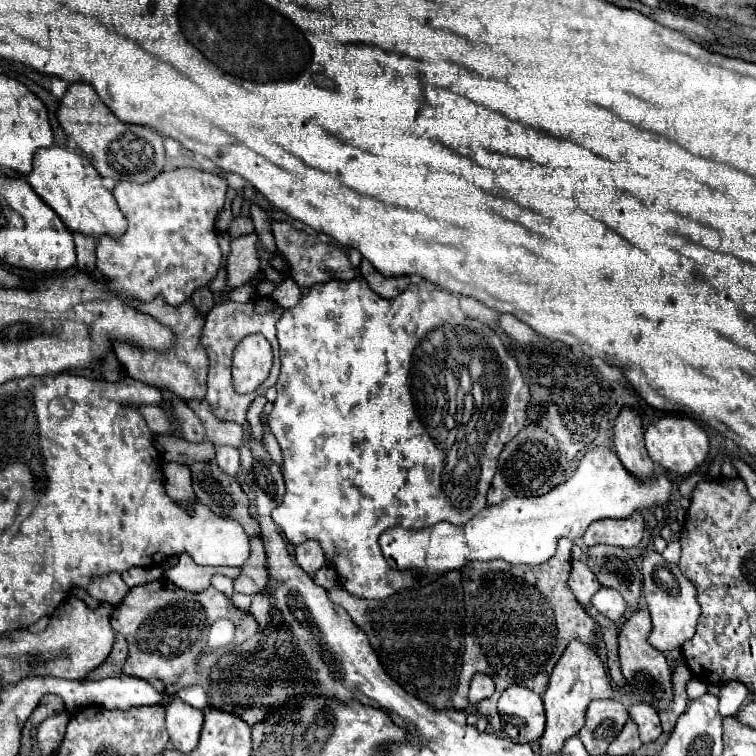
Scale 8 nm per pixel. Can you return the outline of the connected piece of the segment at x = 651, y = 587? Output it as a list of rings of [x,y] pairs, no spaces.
[[[645,552],[643,566],[641,566],[641,576],[643,576],[643,596],[647,602],[647,608],[651,612],[651,634],[649,634],[649,644],[659,650],[659,652],[669,652],[683,642],[691,640],[695,634],[697,618],[701,614],[701,606],[697,604],[697,594],[693,584],[681,574],[677,564],[669,564],[659,552]]]

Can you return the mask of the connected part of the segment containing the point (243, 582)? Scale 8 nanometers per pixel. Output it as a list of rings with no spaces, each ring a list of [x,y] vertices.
[[[259,536],[249,538],[249,560],[241,566],[241,574],[235,578],[235,592],[257,594],[265,590],[269,572],[265,568],[265,550]]]

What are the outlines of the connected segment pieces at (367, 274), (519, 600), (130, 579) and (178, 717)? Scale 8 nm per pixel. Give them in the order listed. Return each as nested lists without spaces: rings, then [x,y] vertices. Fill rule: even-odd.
[[[361,260],[359,266],[363,278],[369,282],[369,286],[373,288],[373,292],[377,292],[381,298],[395,298],[397,294],[401,294],[411,282],[409,276],[383,276],[379,274],[373,264],[369,264],[369,260]]]
[[[561,540],[555,556],[539,566],[513,566],[505,560],[469,562],[461,568],[465,590],[465,654],[459,676],[459,686],[453,696],[453,708],[465,710],[471,676],[483,672],[491,676],[497,690],[491,698],[481,700],[477,710],[499,732],[497,700],[513,684],[531,688],[543,694],[551,670],[559,662],[567,644],[575,638],[597,648],[597,624],[585,614],[583,606],[573,596],[567,580],[571,574],[571,540]]]
[[[153,566],[153,568],[129,568],[121,576],[123,576],[123,582],[133,588],[133,586],[149,584],[149,582],[161,578],[163,576],[163,570],[159,566]]]
[[[175,698],[165,706],[167,710],[167,732],[173,746],[179,752],[191,752],[203,728],[203,712],[185,704],[181,698]]]

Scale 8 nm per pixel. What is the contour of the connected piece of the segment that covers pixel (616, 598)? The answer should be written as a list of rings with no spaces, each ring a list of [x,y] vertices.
[[[605,586],[599,588],[599,592],[593,596],[591,604],[593,604],[603,616],[607,616],[607,618],[613,620],[613,622],[619,622],[619,620],[623,618],[623,614],[625,614],[625,608],[627,608],[623,596],[621,596],[617,590],[611,590],[611,588],[605,588]]]

